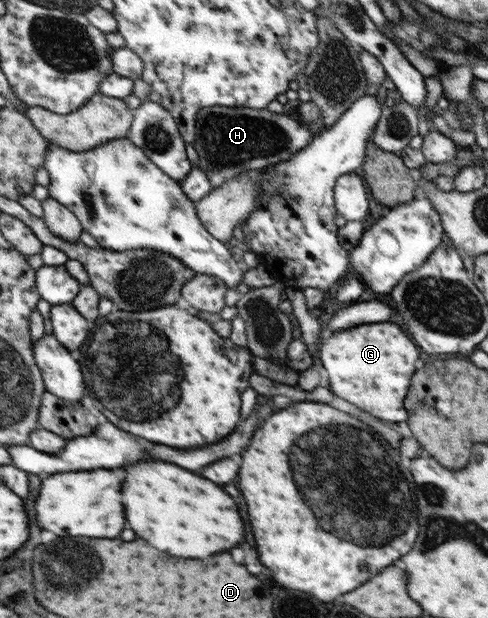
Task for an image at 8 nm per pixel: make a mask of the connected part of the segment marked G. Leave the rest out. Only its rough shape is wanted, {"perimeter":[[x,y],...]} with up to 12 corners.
{"perimeter":[[401,323],[321,339],[333,396],[407,421],[421,347]]}

